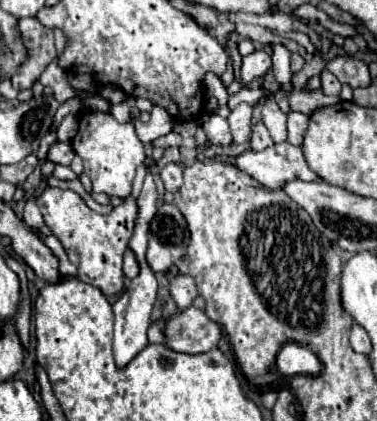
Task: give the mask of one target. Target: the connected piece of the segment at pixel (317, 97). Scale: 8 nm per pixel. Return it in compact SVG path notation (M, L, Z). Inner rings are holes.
M301 89L301 91L293 91L293 93L289 95L291 111L301 111L301 113L305 113L305 115L311 115L315 109L327 107L327 105L335 105L335 103L339 103L339 101L341 101L339 97L329 97L329 95L325 95L321 89L315 89L315 91Z

